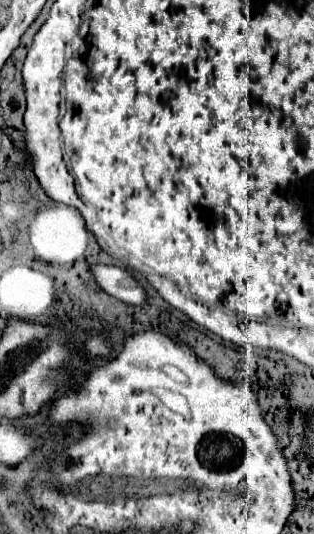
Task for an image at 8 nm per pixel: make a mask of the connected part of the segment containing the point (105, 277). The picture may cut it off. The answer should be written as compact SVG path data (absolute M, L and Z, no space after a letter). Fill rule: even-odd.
M92 266L96 282L110 296L126 302L142 306L148 300L146 290L136 282L134 274L122 266Z

